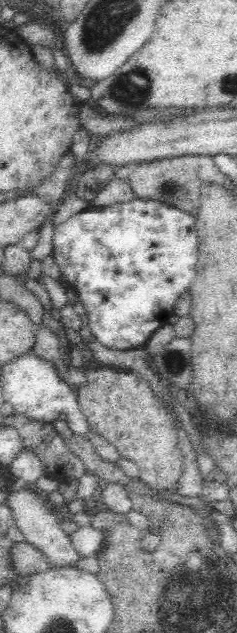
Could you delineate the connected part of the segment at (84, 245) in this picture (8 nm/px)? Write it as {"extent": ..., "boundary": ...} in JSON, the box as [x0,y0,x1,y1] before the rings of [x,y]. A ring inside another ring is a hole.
{"extent":[52,197,199,350],"boundary":[[[134,197],[133,201],[126,204],[114,204],[112,206],[104,206],[104,208],[90,206],[53,230],[54,249],[52,255],[55,258],[56,264],[60,267],[60,271],[62,271],[68,286],[77,290],[78,295],[80,295],[79,300],[86,309],[88,326],[94,340],[110,350],[132,350],[132,348],[144,347],[147,340],[158,328],[175,318],[173,311],[176,301],[180,298],[180,295],[189,291],[197,276],[199,236],[195,220],[196,218],[180,211],[180,209],[156,203],[155,200],[140,200]]]}

